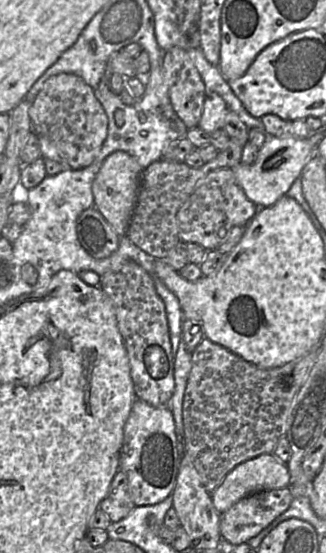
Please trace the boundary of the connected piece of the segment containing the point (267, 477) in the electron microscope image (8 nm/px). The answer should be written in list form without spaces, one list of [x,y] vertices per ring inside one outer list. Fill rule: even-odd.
[[[261,454],[237,465],[224,478],[222,483],[211,494],[216,510],[222,514],[241,499],[264,490],[283,489],[290,483],[287,464],[279,461],[274,454]]]

